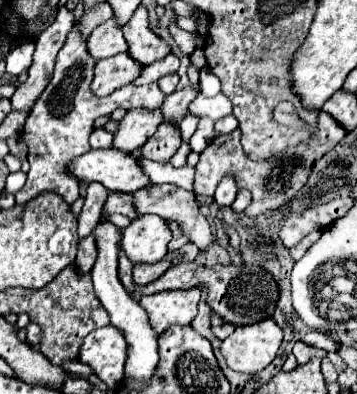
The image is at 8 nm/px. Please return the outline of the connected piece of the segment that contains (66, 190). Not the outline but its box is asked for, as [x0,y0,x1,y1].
[16,26,164,204]

